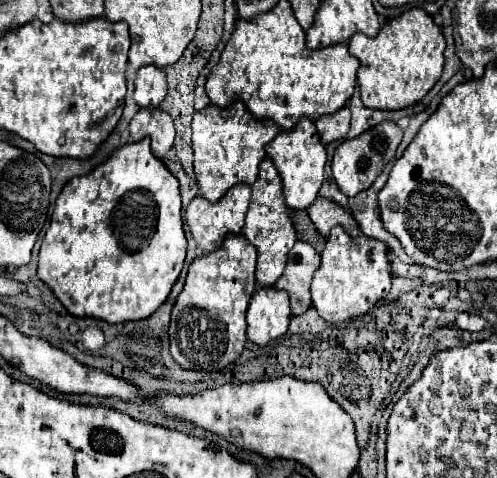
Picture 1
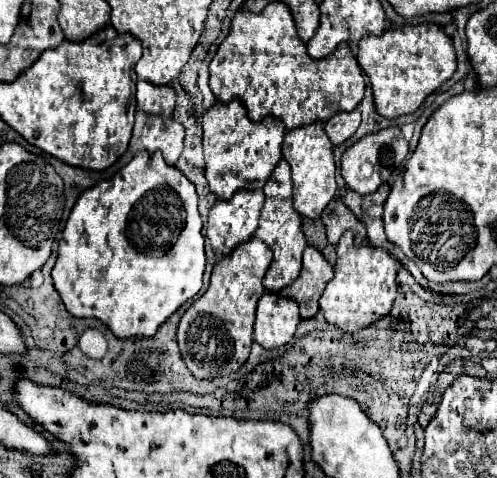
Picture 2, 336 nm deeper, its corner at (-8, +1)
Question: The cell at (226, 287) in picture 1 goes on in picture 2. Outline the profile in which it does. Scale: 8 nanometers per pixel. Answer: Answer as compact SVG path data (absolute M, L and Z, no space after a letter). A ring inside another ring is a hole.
M256 237L238 245L230 257L214 265L208 291L196 299L180 319L178 347L186 367L198 379L236 373L250 355L256 303L264 295L262 277L272 263L272 251Z

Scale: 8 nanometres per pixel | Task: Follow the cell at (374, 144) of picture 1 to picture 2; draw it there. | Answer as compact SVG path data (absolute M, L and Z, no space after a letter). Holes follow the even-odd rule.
M386 127L378 133L372 133L368 137L362 137L352 147L348 147L342 155L342 177L348 183L348 187L360 195L374 193L386 179L392 175L396 167L402 165L402 161L408 155L408 141L404 139L400 127Z

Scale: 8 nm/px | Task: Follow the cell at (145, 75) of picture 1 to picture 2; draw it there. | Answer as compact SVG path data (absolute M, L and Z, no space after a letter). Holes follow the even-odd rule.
M138 81L136 85L136 101L138 109L144 111L146 115L158 115L158 117L172 117L174 103L176 103L176 93L172 87L156 87L150 85L148 81Z

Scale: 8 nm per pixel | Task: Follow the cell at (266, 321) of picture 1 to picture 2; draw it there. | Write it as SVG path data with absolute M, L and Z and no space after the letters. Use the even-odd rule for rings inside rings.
M264 293L258 301L254 321L254 341L266 349L286 345L298 327L300 313L296 301L278 293Z

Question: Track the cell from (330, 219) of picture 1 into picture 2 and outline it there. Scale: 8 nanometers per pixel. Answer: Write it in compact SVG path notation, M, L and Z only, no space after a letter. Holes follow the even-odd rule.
M332 199L328 203L328 207L322 213L322 221L326 225L326 235L328 235L328 241L332 245L338 243L340 235L346 229L350 229L354 233L356 245L364 245L364 241L366 241L366 227L364 227L364 223L360 219L356 219L354 213L340 199Z

